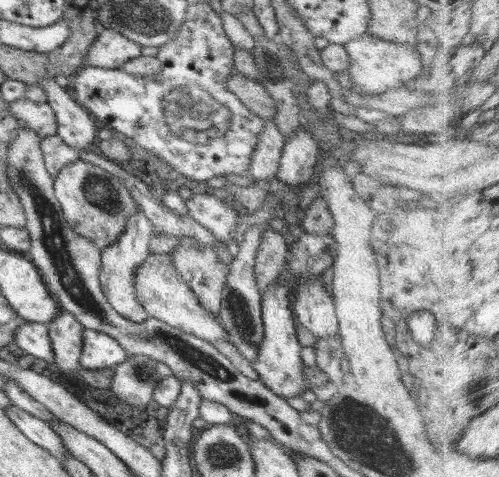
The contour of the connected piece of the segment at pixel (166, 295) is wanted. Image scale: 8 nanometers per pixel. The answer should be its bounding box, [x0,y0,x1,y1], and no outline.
[133,251,229,342]

